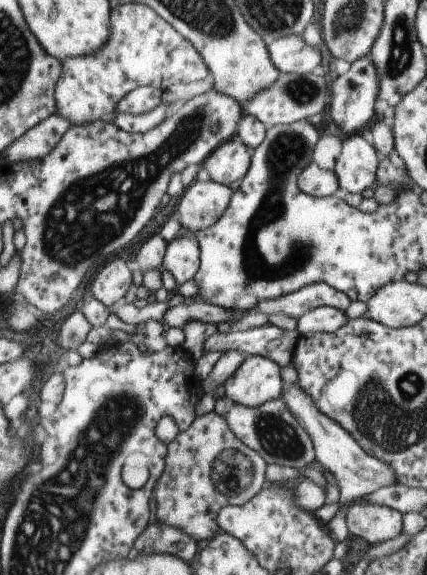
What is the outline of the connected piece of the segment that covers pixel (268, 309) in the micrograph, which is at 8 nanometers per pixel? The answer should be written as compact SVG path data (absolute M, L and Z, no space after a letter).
M313 283L281 295L277 299L261 301L253 307L253 313L271 315L280 313L289 318L298 319L303 313L320 306L328 306L344 312L350 305L350 300L345 293L340 293L325 283Z

